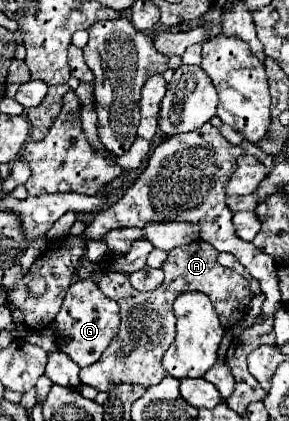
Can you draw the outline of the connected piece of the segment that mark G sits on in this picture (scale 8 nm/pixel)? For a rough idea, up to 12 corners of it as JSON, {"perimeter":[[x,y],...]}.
{"perimeter":[[93,280],[69,286],[55,340],[81,368],[119,328],[119,306]]}

